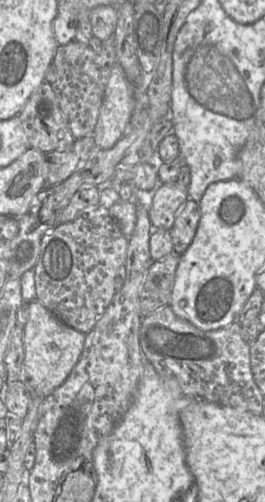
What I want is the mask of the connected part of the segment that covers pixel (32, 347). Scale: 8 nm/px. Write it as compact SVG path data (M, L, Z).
M38 300L30 303L30 314L23 328L25 384L32 396L48 397L61 386L77 364L85 334L63 323Z

